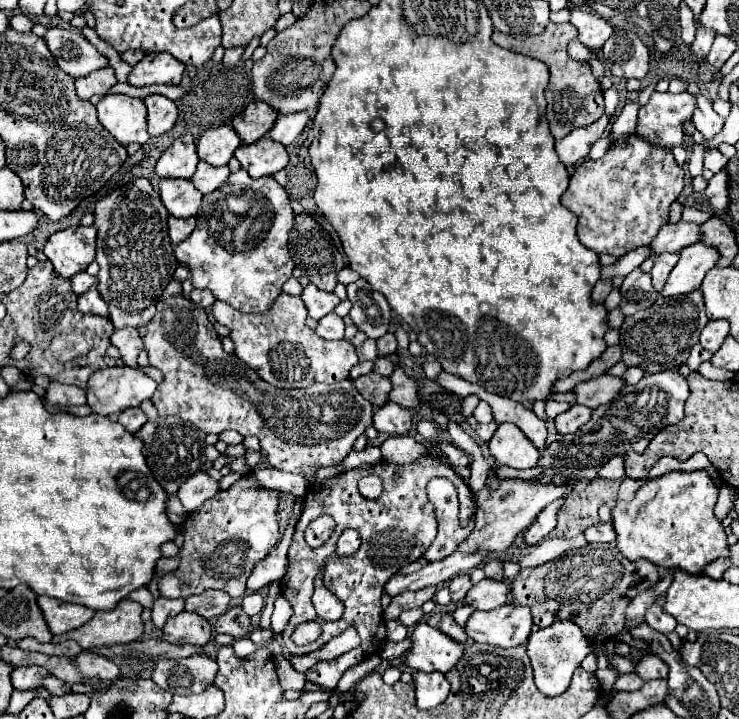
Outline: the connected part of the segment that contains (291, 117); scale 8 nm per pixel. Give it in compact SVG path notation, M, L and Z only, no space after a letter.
M293 112L293 114L281 114L273 126L273 130L269 132L269 136L275 142L281 142L283 146L289 146L299 132L305 128L307 124L307 112Z

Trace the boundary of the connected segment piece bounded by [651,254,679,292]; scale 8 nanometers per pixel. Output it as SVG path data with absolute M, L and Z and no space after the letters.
M659 254L657 260L655 260L655 266L651 270L651 278L653 278L653 288L657 292L663 290L665 282L667 282L667 276L669 272L673 270L673 266L677 264L679 260L679 254Z

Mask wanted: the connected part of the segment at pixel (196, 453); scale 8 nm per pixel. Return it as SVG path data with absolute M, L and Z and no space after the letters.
M167 416L157 422L147 422L135 436L145 442L143 454L147 458L147 464L169 494L177 494L179 486L189 476L203 470L203 466L207 462L207 458L205 458L205 446L207 446L205 436L207 434L203 430L199 430L197 426L193 426L191 422L183 422L177 416Z

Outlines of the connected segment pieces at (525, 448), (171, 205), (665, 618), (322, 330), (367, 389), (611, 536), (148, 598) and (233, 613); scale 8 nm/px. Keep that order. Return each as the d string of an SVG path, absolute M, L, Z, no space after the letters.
M499 424L497 432L489 440L489 454L505 466L511 468L533 468L539 460L539 450L523 438L523 432L517 426Z
M159 178L159 196L165 208L175 218L197 216L203 194L193 186L191 180L183 178Z
M653 604L653 606L647 610L647 624L649 624L653 630L657 630L657 632L671 632L671 630L675 630L675 626L677 626L675 618L671 618L669 614L663 614L661 606L657 606L657 604Z
M335 312L323 316L315 328L315 332L327 340L341 340L343 338L343 330L345 330L345 324L343 324L343 318L339 318Z
M375 372L371 374L365 374L365 376L359 376L355 380L355 388L359 390L359 394L369 400L373 406L383 406L389 398L389 390L391 390L391 380L385 378L385 376L379 376Z
M599 522L593 524L585 530L585 538L591 543L611 543L615 542L615 530L611 522Z
M143 588L143 590L135 590L129 598L135 600L135 602L139 602L139 604L145 606L145 608L153 608L153 596L151 596L151 592L149 592L147 588Z
M241 606L229 608L215 622L215 632L219 632L219 634L231 634L235 638L249 636L249 630L251 630L251 618L243 612Z

